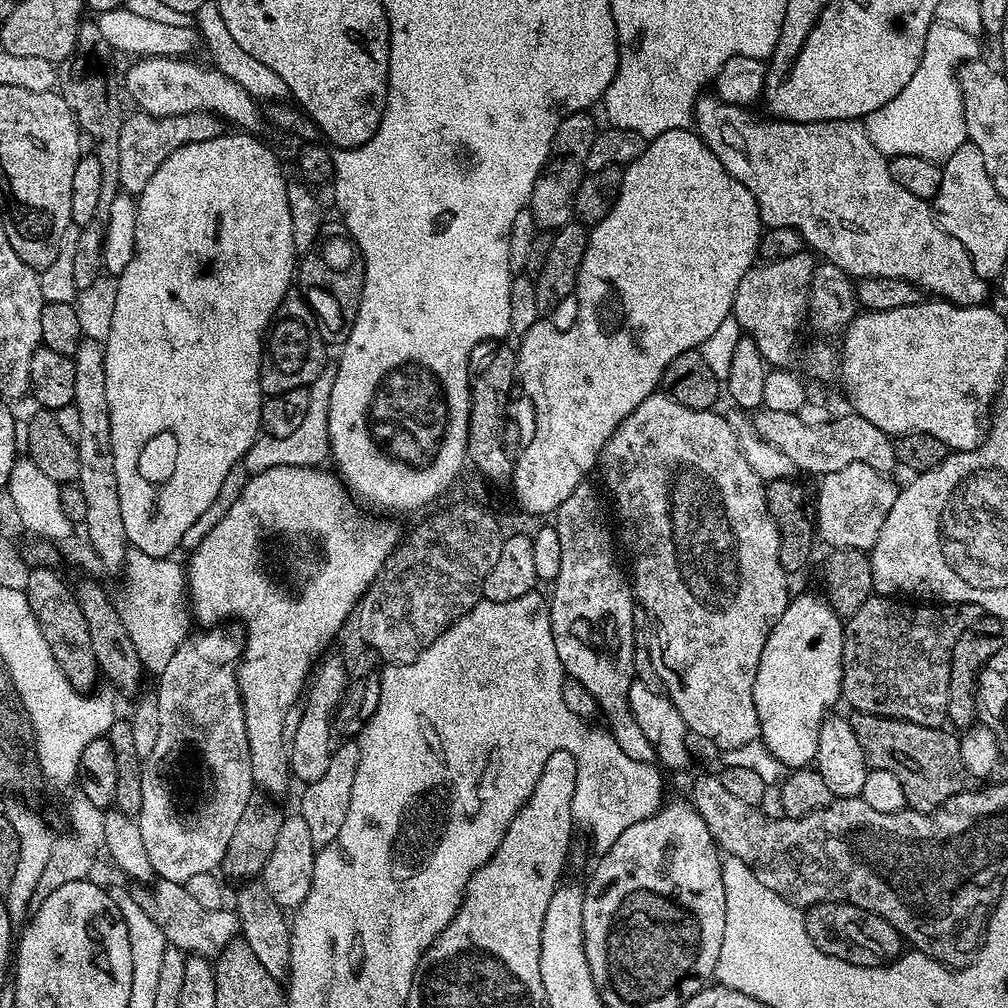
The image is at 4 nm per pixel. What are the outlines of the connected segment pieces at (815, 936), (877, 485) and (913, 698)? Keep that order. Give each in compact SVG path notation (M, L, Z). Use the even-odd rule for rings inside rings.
M813 904L804 912L804 925L806 934L810 934L810 942L814 942L818 950L822 950L828 956L842 958L854 966L882 968L902 952L902 938L894 930L894 926L890 926L890 922L853 904Z
M854 462L850 466L842 466L837 472L827 472L819 477L820 489L816 492L816 512L814 508L814 527L819 539L829 545L829 549L863 548L870 550L874 542L878 542L878 534L886 522L886 514L890 514L890 506L894 506L894 498L898 484L892 481L891 475L874 470L874 466L866 466L862 462Z
M874 594L862 602L862 607L853 616L847 617L840 694L843 703L848 703L852 712L889 716L895 720L914 722L918 726L939 728L948 719L946 693L950 690L950 658L954 642L958 642L962 630L969 628L982 613L973 604L924 602L921 608L911 608L908 604L911 603L900 598Z

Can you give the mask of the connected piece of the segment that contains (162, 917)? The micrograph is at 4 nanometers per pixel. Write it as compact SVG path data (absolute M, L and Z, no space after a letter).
M157 879L150 889L152 892L147 892L147 887L137 887L134 892L136 901L142 910L146 910L146 914L150 914L150 918L154 918L154 922L158 922L169 945L179 948L185 954L215 958L223 948L237 939L240 922L236 919L235 911L227 907L206 910L190 895L187 887L178 882Z

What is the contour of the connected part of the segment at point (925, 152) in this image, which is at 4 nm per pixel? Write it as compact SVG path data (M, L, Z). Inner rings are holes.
M933 22L926 34L926 46L914 78L906 82L902 94L890 98L886 106L866 117L870 142L883 156L917 156L943 162L958 146L968 140L964 121L962 90L958 86L956 70L961 63L975 57L977 41L955 26Z

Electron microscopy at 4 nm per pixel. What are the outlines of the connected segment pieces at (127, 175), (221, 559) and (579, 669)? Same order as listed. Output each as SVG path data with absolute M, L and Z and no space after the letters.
M139 110L133 113L133 116L123 117L118 134L118 174L121 189L128 194L146 190L146 182L154 178L154 170L158 170L174 150L190 142L206 142L222 132L221 117L210 112L187 112L177 116L150 116Z
M274 466L270 470L262 470L249 475L241 497L234 502L226 516L218 522L210 534L202 540L197 548L191 549L186 567L186 591L190 601L190 612L195 623L200 626L219 626L235 618L242 625L244 630L244 653L240 656L240 662L236 665L236 677L238 678L238 690L244 707L246 718L246 738L250 746L250 770L252 771L252 782L257 789L260 788L269 797L280 796L288 788L290 781L290 748L286 743L286 732L284 727L288 724L288 715L292 707L301 699L302 691L309 681L310 673L314 665L321 659L324 647L335 638L340 632L344 623L349 623L350 617L355 613L360 599L364 596L365 590L376 581L378 574L384 569L384 563L388 560L398 543L396 528L388 520L378 520L372 524L364 524L356 520L356 508L352 505L353 497L346 487L344 480L335 471L327 472L327 467L313 466L303 468L302 466Z
M591 483L579 484L562 502L562 506L554 513L554 527L558 530L558 543L562 546L562 566L558 566L558 574L551 585L550 592L550 618L552 619L552 633L554 634L554 647L558 650L558 658L562 662L565 673L571 679L577 680L596 700L596 707L608 719L607 731L622 746L622 750L634 762L655 765L657 763L654 746L650 746L650 738L642 734L634 714L628 709L628 691L636 674L634 666L634 650L636 649L637 605L634 603L634 589L629 577L620 569L616 561L616 552L612 549L614 532L608 529L603 520L604 512L600 509L600 500L590 486Z

